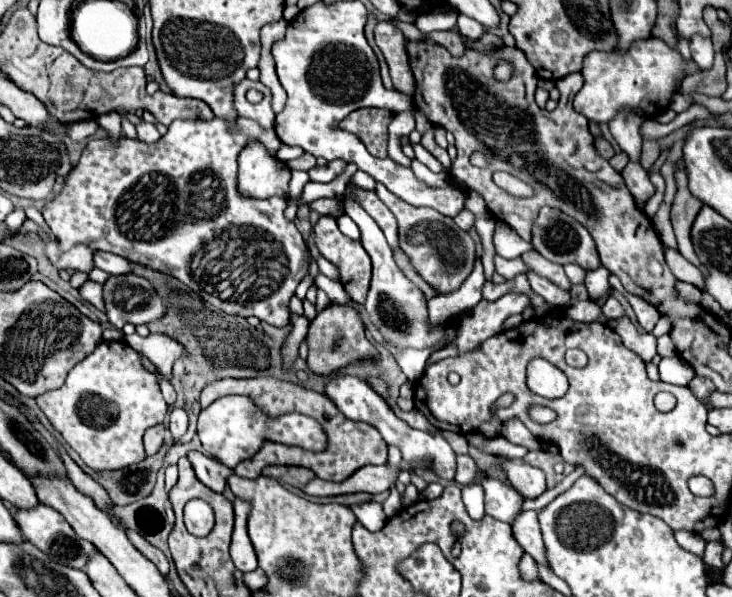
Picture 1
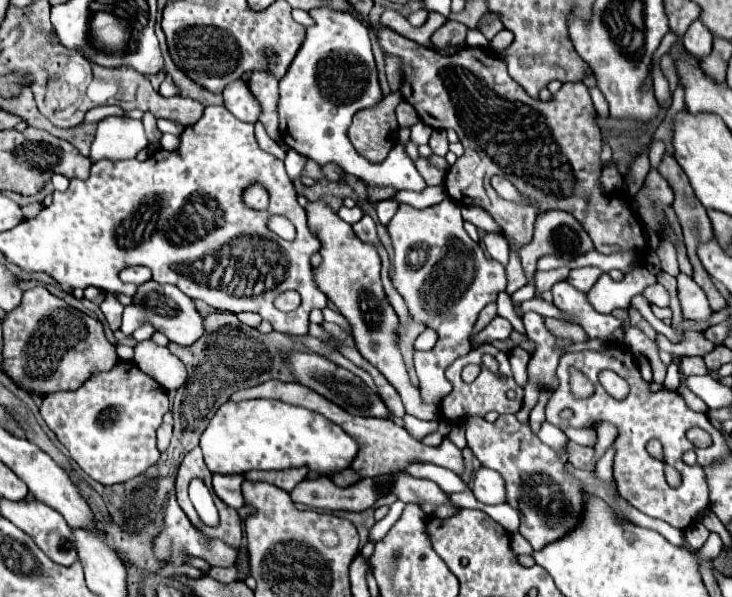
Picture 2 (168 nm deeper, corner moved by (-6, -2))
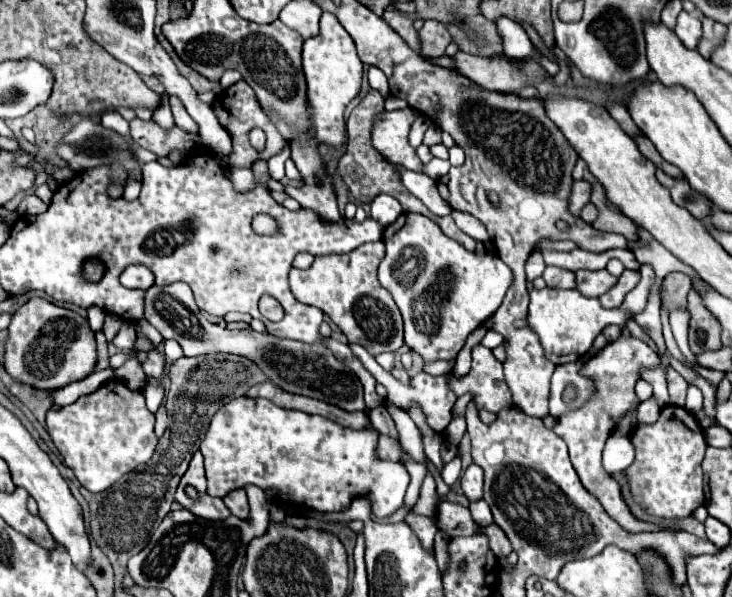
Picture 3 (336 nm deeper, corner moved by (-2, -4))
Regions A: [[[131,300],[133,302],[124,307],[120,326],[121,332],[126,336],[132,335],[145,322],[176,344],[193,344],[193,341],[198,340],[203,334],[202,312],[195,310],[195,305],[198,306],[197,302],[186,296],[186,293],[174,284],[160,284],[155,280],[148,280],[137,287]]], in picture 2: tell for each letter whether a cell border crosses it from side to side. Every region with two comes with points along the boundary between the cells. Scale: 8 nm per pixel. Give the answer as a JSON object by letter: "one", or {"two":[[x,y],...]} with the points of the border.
{"A":"one"}

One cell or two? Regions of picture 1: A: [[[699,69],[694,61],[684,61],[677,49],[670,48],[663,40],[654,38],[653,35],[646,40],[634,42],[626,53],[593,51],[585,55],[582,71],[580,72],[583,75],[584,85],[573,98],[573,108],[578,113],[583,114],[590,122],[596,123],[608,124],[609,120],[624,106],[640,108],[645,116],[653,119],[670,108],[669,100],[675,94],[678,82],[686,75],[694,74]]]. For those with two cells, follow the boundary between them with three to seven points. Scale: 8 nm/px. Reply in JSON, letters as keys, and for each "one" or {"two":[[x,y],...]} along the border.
{"A":"one"}

